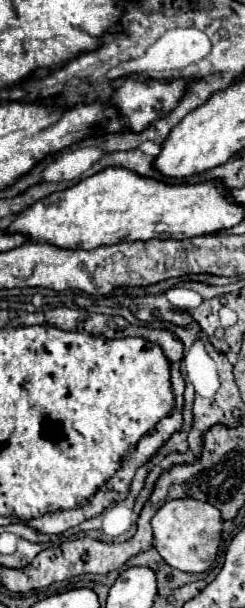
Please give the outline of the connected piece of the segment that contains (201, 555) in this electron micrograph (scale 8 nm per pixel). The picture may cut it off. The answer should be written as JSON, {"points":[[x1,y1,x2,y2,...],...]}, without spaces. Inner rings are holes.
{"points":[[173,499,165,503,151,519,153,547,163,561,185,573,203,573,211,567,221,541,221,513,217,507,197,499]]}

